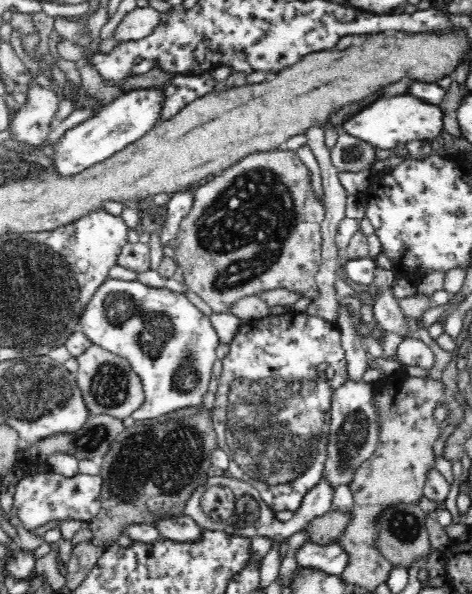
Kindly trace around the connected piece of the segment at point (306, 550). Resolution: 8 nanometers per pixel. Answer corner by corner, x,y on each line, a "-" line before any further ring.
306,540
300,548
296,548
294,560
299,568
306,567
340,575
347,565
347,554
337,542
326,544

